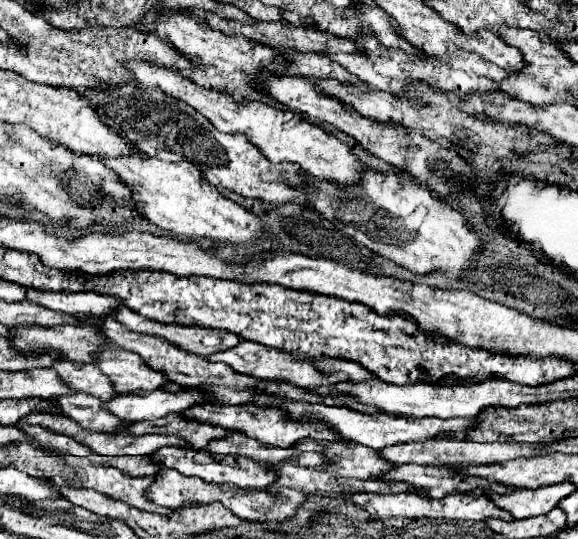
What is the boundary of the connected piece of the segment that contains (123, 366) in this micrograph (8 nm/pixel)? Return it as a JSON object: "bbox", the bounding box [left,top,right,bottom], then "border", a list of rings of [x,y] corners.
{"bbox":[99,348,169,394],"border":[[[109,348],[99,354],[99,370],[113,382],[119,394],[133,394],[137,390],[159,390],[169,378],[163,372],[149,368],[139,354],[123,348]]]}

